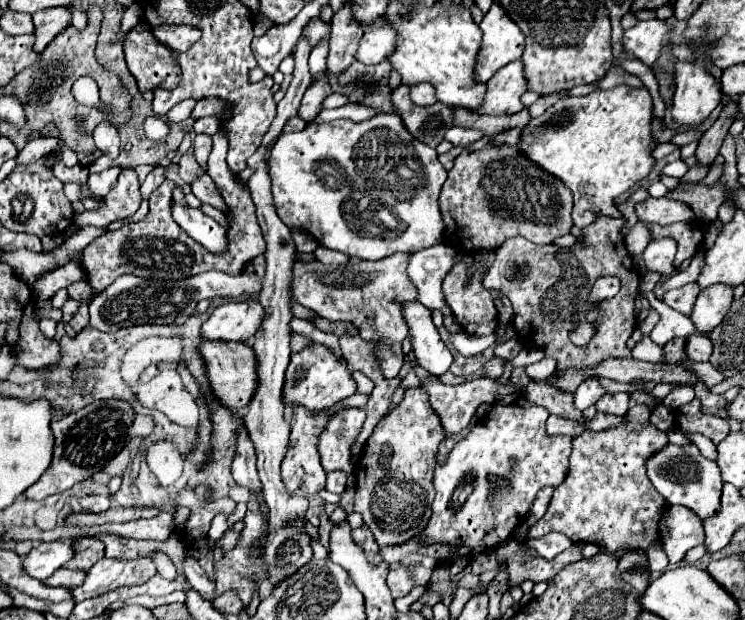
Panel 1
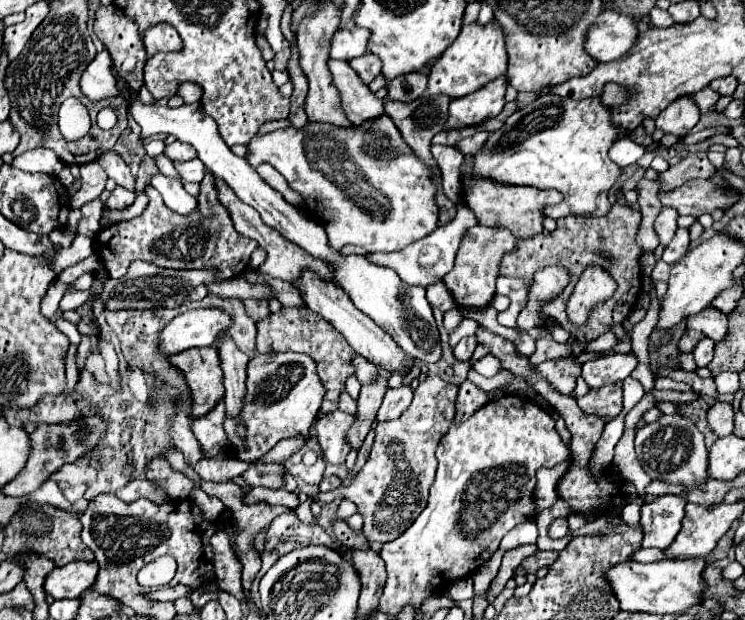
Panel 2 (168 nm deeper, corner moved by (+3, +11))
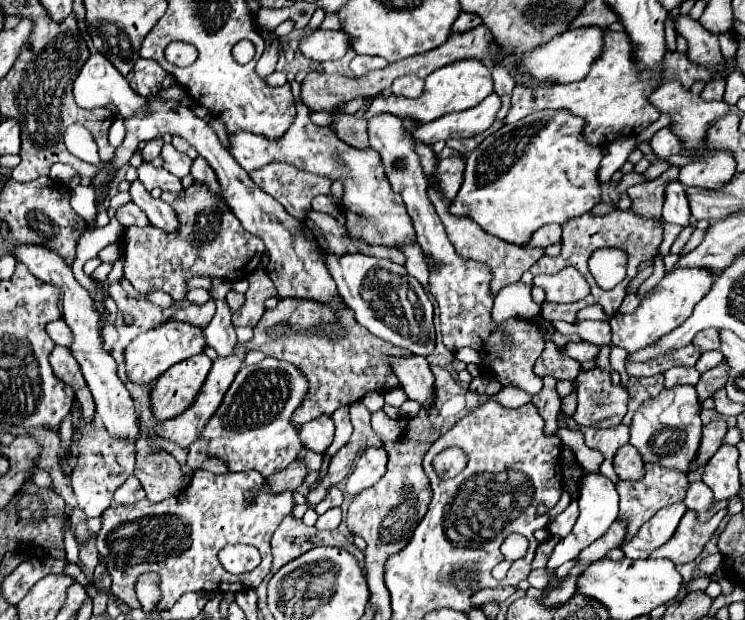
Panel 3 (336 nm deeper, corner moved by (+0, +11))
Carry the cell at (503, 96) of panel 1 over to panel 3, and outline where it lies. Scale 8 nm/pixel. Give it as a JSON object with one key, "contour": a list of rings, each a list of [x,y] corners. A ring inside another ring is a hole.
{"contour":[[[493,92],[473,108],[461,112],[449,112],[437,120],[431,120],[429,124],[423,124],[415,132],[415,138],[425,144],[435,144],[447,138],[469,138],[481,134],[491,128],[499,108],[501,108],[501,98]]]}

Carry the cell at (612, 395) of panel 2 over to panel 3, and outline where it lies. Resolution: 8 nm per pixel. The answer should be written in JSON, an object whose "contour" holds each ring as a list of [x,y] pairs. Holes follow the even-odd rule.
{"contour":[[[593,368],[589,372],[581,370],[577,376],[577,412],[575,412],[575,422],[583,426],[593,426],[593,428],[611,428],[619,426],[627,414],[627,390],[623,386],[613,386],[611,374],[599,368]]]}

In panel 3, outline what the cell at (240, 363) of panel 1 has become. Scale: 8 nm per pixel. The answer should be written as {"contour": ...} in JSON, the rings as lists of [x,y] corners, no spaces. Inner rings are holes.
{"contour":[[[203,352],[163,372],[151,392],[155,418],[161,422],[171,420],[191,408],[207,380],[211,364],[213,360]]]}

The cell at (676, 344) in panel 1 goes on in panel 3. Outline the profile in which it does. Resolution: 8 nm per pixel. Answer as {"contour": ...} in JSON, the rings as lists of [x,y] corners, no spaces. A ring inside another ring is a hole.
{"contour":[[[709,328],[709,330],[699,332],[699,334],[693,338],[693,346],[695,346],[697,350],[701,350],[701,352],[719,348],[719,336],[717,336],[717,330]]]}

